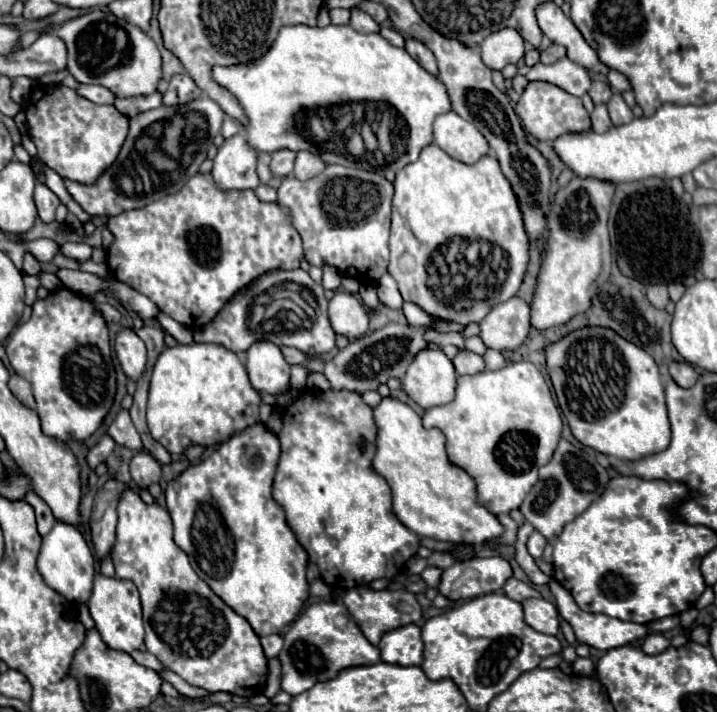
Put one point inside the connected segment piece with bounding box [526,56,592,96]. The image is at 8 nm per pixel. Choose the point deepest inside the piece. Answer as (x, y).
(565, 74)

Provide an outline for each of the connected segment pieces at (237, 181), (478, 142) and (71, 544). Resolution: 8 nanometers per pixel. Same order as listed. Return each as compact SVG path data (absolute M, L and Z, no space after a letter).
M236 134L224 140L224 144L220 146L214 158L212 178L218 184L218 188L224 190L254 190L260 184L256 174L256 162L256 150L246 142L242 134Z
M446 112L436 118L434 142L454 160L464 164L476 164L490 152L482 132L472 122L456 116L456 112Z
M56 522L48 536L42 540L42 550L38 556L38 570L44 582L60 592L66 600L76 604L86 604L92 592L92 578L94 578L94 554L86 544L80 530L72 524Z

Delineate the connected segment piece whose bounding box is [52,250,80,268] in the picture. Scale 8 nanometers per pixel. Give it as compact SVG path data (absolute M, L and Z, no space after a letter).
M60 250L56 252L56 256L54 256L52 262L54 262L54 266L58 266L58 268L80 268L80 262L78 262L78 260L64 256Z

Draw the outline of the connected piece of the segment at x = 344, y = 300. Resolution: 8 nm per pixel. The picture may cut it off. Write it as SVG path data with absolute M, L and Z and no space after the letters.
M336 292L328 306L328 316L336 334L356 340L368 332L370 310L354 294Z

